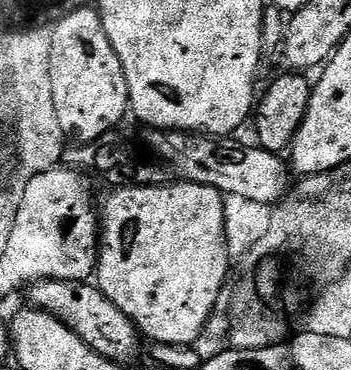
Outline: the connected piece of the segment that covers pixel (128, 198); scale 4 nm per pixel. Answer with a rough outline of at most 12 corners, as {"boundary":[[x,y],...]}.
{"boundary":[[121,186],[97,289],[196,345],[231,268],[223,193]]}

